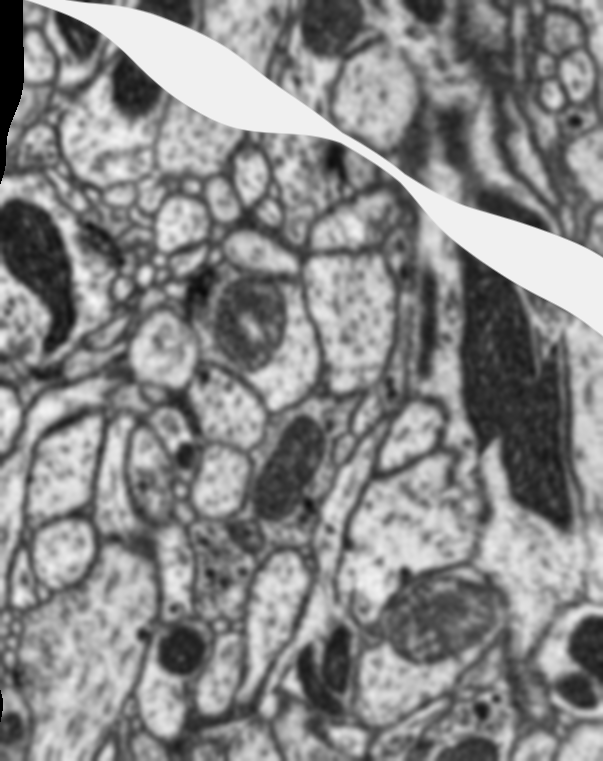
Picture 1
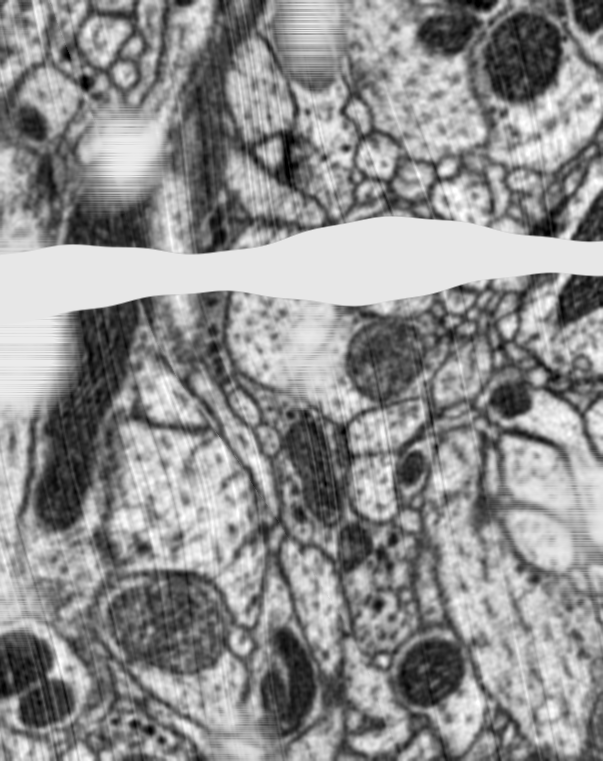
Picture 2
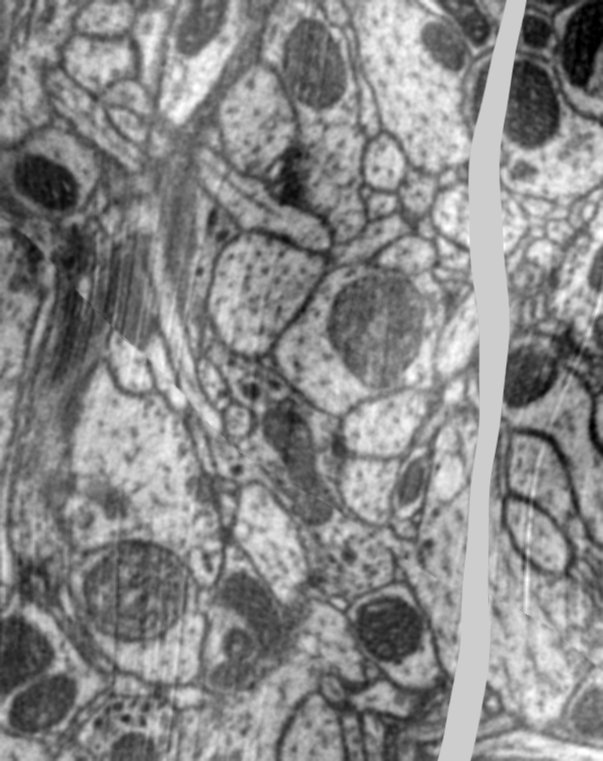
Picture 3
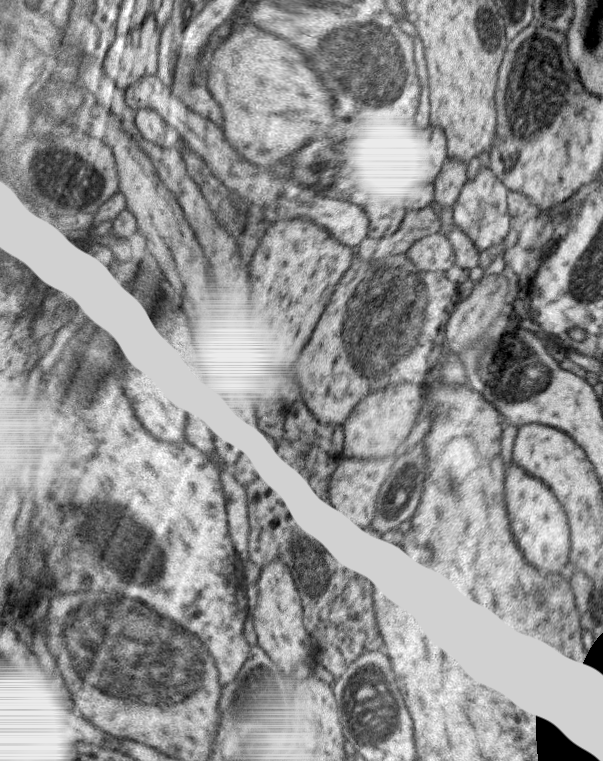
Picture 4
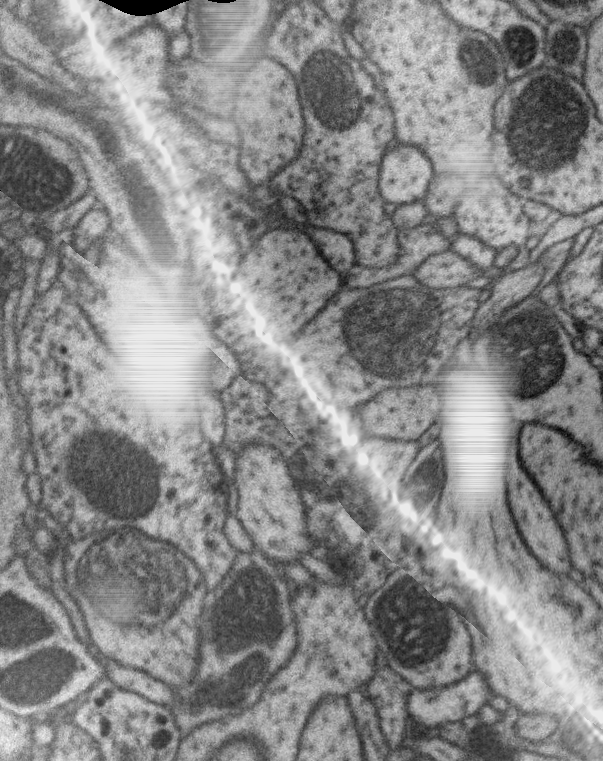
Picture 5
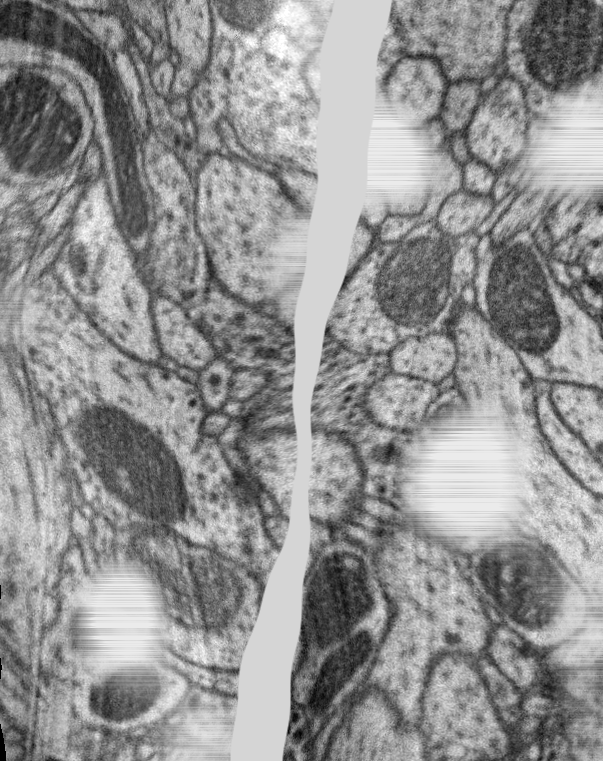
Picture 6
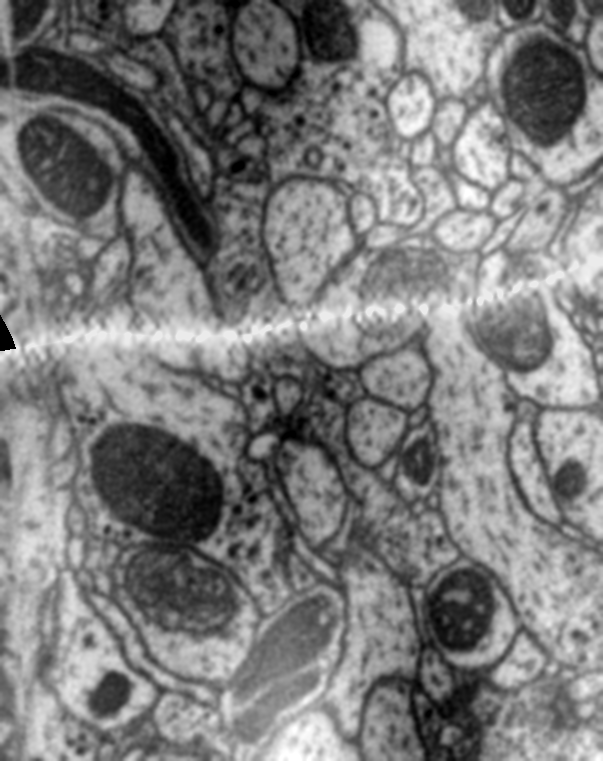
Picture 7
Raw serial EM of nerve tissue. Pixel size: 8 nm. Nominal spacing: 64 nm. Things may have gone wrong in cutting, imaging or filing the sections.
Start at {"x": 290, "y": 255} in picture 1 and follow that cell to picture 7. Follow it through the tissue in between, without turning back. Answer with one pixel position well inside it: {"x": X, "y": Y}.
{"x": 463, "y": 232}

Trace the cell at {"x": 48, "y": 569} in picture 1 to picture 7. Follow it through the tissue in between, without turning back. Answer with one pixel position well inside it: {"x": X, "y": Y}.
{"x": 527, "y": 466}

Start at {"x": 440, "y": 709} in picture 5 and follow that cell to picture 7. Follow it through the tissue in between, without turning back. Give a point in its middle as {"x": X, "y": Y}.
{"x": 525, "y": 661}

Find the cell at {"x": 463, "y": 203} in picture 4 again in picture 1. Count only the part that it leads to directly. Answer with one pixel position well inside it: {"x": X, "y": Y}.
{"x": 183, "y": 223}

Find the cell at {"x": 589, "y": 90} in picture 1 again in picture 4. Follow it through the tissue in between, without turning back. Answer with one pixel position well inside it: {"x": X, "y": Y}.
{"x": 125, "y": 59}

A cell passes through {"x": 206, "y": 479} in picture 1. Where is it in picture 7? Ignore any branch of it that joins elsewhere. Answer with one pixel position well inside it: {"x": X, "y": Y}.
{"x": 373, "y": 430}

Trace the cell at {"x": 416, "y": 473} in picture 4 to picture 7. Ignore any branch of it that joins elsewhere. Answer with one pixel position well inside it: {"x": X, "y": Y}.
{"x": 415, "y": 477}

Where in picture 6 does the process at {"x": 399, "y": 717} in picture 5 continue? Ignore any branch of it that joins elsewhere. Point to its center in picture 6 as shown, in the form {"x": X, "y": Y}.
{"x": 510, "y": 655}

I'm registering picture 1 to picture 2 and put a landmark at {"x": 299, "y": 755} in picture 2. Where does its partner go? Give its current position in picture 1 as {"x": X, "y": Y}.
{"x": 311, "y": 727}

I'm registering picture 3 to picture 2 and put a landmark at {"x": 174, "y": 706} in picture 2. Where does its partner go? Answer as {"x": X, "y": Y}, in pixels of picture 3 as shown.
{"x": 151, "y": 675}

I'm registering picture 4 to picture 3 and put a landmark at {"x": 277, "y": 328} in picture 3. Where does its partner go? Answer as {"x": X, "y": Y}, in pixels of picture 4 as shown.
{"x": 307, "y": 339}

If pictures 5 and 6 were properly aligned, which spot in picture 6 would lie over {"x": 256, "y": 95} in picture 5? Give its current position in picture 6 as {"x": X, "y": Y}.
{"x": 178, "y": 5}

